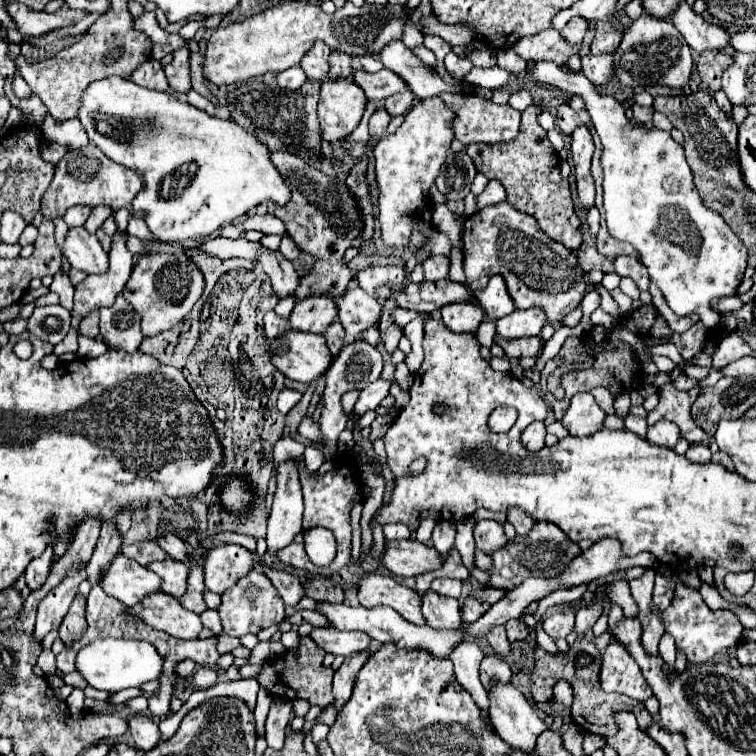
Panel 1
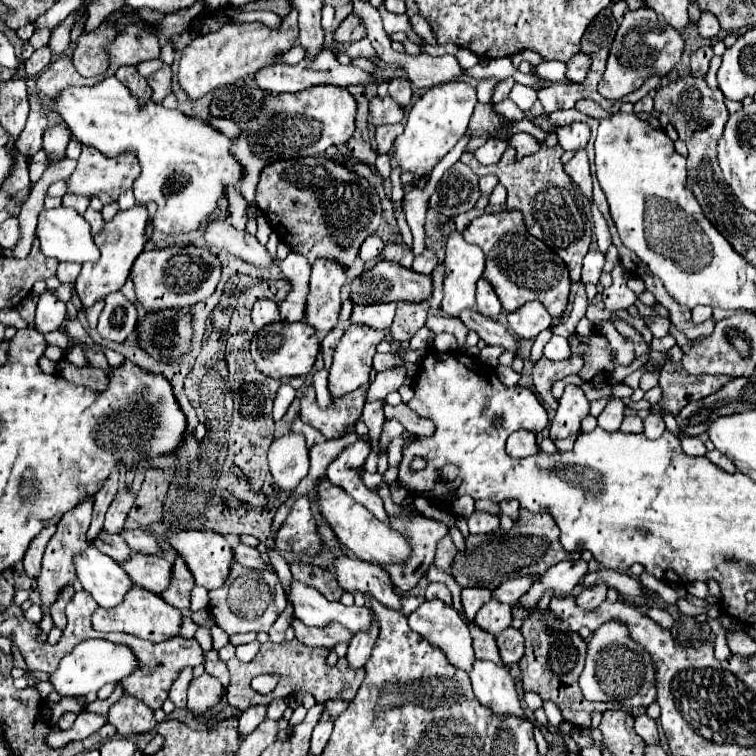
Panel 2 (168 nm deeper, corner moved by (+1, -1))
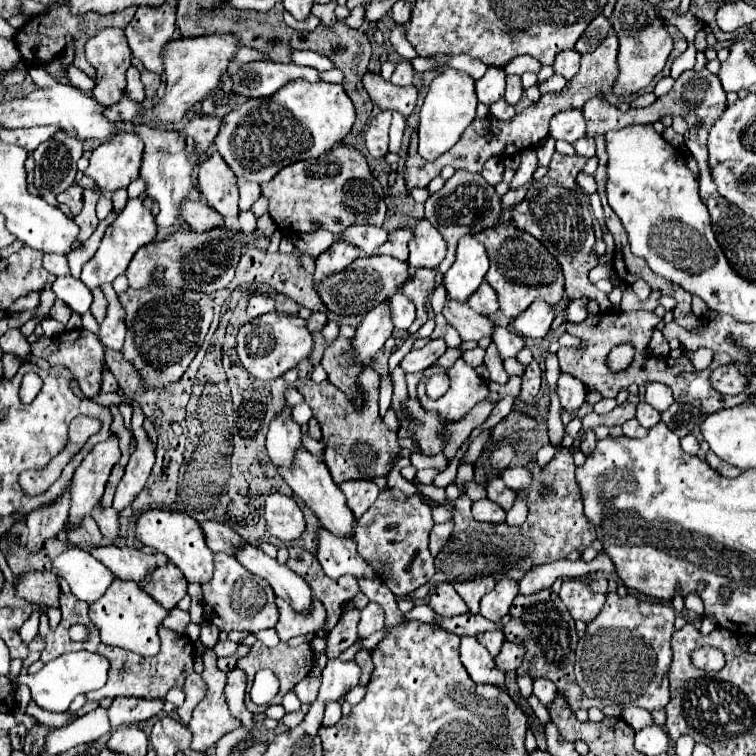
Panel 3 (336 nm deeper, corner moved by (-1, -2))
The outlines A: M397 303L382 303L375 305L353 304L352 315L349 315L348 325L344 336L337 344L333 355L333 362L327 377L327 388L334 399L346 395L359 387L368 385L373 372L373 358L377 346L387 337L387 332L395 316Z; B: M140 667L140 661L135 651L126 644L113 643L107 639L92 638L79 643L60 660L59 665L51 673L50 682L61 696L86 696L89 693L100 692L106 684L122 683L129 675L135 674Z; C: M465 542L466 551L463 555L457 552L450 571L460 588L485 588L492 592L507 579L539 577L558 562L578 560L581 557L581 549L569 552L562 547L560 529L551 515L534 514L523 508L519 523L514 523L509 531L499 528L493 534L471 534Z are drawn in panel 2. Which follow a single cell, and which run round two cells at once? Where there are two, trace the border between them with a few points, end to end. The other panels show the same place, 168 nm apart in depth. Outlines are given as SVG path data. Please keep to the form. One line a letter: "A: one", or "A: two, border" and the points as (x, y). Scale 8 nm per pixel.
A: two, border (348, 324), (367, 325), (377, 330), (387, 331)
B: one
C: one

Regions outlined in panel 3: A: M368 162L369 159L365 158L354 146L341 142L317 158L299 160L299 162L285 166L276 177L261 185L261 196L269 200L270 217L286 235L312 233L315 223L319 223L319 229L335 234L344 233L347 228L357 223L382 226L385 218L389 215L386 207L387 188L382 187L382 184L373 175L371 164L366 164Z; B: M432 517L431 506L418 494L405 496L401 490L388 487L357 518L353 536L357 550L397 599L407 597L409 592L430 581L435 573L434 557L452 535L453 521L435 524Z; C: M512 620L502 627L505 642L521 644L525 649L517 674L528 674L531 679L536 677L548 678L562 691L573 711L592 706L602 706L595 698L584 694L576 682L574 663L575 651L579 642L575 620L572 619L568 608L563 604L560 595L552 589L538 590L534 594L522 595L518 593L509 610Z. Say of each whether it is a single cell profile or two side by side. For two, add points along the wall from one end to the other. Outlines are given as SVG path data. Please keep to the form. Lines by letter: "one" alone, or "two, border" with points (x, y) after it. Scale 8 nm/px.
A: one
B: two, border (434, 523), (428, 535), (428, 548), (433, 557)
C: one

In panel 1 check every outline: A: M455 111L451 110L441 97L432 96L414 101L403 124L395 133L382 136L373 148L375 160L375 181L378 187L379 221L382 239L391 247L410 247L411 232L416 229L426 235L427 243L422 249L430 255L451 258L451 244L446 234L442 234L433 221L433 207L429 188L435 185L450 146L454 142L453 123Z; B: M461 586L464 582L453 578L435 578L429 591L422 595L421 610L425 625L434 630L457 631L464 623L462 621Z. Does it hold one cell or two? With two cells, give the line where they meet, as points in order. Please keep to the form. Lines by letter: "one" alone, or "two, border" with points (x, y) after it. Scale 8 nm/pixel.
A: one
B: two, border (430, 589), (445, 595), (460, 600)

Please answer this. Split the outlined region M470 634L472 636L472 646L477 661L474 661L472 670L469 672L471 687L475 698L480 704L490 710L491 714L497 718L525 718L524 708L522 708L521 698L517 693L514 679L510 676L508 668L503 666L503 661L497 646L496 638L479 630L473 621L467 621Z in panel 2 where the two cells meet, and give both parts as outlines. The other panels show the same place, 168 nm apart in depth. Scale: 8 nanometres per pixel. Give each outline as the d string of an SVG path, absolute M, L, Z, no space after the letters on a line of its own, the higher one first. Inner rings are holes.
M467 621L467 625L472 636L472 646L474 646L476 660L489 661L503 666L496 638L485 631L479 630L479 627L473 621Z
M474 661L469 672L475 698L497 718L525 718L521 698L508 668L489 661Z

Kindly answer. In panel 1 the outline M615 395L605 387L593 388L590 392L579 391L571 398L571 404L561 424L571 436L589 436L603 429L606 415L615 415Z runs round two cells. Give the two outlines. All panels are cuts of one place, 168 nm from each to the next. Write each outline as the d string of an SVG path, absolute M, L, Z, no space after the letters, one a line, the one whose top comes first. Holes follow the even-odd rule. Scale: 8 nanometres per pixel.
M603 386L593 388L590 392L591 395L594 396L593 398L596 400L595 402L597 402L605 412L605 415L615 415L615 406L613 406L615 395L613 393Z
M579 391L571 398L571 404L561 420L561 424L571 436L589 436L603 429L605 412L591 392Z

